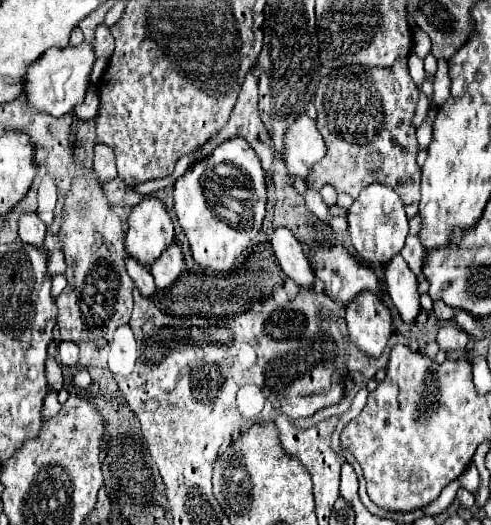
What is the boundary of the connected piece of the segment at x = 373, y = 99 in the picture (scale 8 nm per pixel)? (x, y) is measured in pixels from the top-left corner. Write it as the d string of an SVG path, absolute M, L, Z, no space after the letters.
M399 59L391 69L367 69L367 67L341 67L329 71L315 93L317 107L317 129L323 135L327 145L325 157L313 165L313 171L305 179L307 189L321 191L325 183L331 183L337 191L349 193L353 199L359 197L359 191L371 183L381 183L391 187L405 205L419 203L419 181L421 167L417 165L417 137L413 127L413 117L419 101L419 89L413 83L407 71L407 59Z

